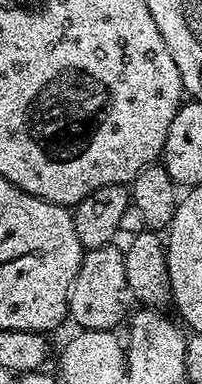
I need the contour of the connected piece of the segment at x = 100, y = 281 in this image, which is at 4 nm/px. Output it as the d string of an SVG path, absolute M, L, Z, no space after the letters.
M111 245L86 251L68 293L69 318L75 319L83 331L114 331L117 323L127 318L126 299L128 292L124 277L123 248Z

